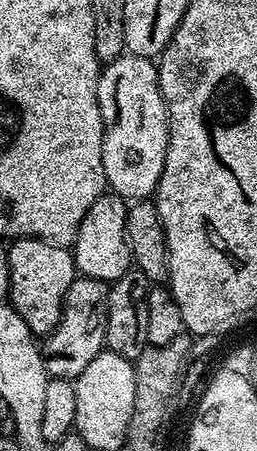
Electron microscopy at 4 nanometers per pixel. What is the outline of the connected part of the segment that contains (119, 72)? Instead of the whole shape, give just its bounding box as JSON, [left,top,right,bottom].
[97,52,167,200]

